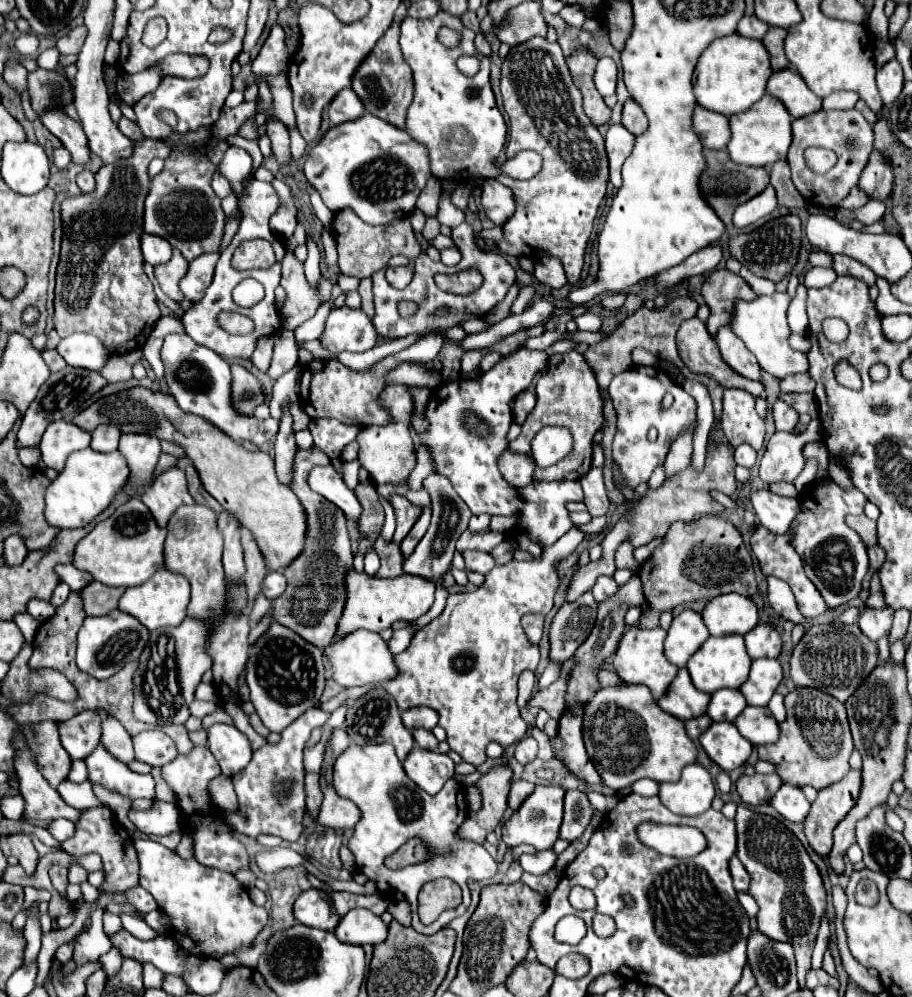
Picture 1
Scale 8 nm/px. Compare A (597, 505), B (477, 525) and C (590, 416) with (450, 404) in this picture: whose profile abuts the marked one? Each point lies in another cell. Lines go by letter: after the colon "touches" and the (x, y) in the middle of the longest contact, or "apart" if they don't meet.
A: touches (582, 490)
B: touches (483, 513)
C: touches (556, 480)

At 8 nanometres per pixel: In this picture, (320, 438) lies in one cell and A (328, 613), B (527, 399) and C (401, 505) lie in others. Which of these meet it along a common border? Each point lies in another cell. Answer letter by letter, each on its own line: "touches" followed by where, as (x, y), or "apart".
A: touches (323, 451)
B: apart
C: apart

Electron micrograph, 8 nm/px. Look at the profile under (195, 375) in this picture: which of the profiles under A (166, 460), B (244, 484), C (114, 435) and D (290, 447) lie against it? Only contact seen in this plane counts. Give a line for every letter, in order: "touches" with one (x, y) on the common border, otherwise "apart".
A: apart
B: touches (202, 417)
C: apart
D: touches (277, 430)

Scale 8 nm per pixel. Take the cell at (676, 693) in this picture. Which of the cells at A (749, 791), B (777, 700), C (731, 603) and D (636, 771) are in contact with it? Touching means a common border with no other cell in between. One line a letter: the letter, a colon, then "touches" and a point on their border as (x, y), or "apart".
A: apart
B: apart
C: apart
D: touches (667, 712)

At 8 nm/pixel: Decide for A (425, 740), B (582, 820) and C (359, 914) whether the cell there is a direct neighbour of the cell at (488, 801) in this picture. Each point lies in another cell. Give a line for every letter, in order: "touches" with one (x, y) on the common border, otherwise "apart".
A: apart
B: apart
C: apart

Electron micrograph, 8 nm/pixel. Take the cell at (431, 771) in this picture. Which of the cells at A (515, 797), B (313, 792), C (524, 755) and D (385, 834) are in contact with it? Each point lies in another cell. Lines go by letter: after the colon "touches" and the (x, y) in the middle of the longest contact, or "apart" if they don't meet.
A: apart
B: apart
C: apart
D: touches (419, 786)

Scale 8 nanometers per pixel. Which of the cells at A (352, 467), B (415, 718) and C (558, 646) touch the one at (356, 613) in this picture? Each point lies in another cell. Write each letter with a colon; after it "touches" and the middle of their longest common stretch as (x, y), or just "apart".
A: apart
B: apart
C: apart

